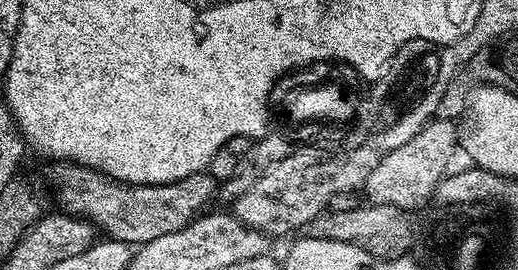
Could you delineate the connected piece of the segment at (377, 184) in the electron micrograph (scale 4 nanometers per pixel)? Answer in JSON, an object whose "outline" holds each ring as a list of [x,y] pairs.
{"outline":[[[433,120],[402,148],[394,148],[380,154],[374,172],[364,182],[363,193],[368,193],[367,201],[373,206],[393,206],[405,212],[413,212],[428,202],[432,193],[445,181],[452,162],[452,153],[457,153],[457,123],[455,121]]]}

